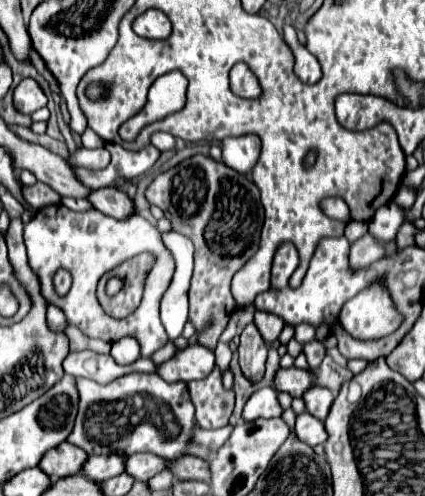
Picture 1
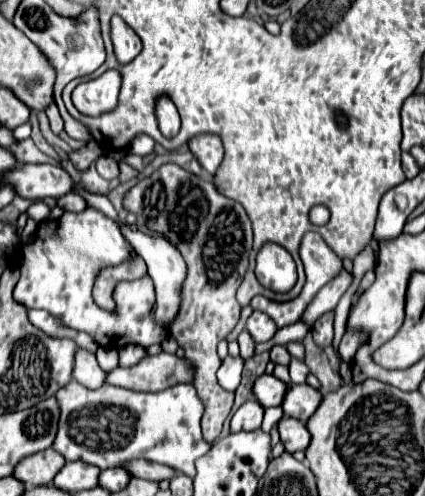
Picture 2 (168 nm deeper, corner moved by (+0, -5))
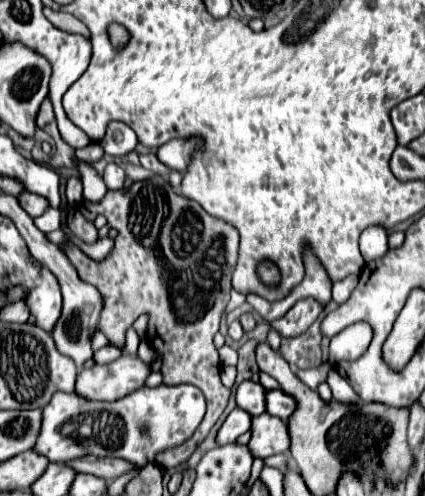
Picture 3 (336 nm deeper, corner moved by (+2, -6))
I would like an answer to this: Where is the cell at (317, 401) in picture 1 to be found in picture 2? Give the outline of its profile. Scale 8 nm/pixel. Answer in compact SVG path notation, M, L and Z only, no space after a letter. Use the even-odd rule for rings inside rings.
M290 385L286 395L284 395L284 403L282 403L282 411L284 417L294 417L300 419L302 423L306 423L312 413L316 411L316 407L320 405L322 395L320 391L316 391L310 385Z

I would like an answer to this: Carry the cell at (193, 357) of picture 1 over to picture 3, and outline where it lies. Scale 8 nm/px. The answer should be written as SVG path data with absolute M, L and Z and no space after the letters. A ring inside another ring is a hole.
M120 356L118 360L78 374L76 392L90 400L120 400L146 384L152 366L136 356Z

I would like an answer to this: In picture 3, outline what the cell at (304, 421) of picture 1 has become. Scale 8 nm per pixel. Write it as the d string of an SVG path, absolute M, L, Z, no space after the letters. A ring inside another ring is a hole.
M270 414L256 416L252 418L252 438L248 444L256 458L268 458L274 454L288 452L290 450L288 424Z

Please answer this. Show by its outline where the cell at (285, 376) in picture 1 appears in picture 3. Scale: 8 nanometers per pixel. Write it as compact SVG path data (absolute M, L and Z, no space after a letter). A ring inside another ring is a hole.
M246 380L238 386L236 392L238 408L250 412L252 416L260 416L266 412L266 388L260 382Z

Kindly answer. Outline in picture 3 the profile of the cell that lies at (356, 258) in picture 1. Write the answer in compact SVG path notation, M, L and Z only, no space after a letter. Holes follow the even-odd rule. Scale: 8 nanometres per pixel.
M304 298L300 302L296 302L282 320L276 320L272 324L272 328L276 328L282 338L294 338L294 336L306 332L306 328L310 328L310 324L318 318L318 314L322 310L324 310L324 306L318 300Z

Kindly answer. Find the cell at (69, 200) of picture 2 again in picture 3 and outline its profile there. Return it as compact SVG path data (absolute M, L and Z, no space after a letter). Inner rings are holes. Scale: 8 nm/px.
M22 192L22 196L18 196L18 200L20 200L22 208L24 208L32 218L42 216L42 214L50 208L50 204L48 204L48 200L46 200L44 196L32 194L32 192Z

